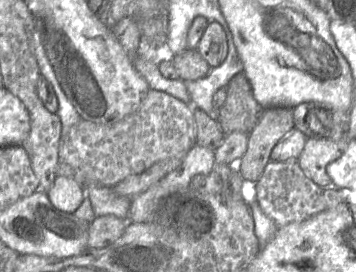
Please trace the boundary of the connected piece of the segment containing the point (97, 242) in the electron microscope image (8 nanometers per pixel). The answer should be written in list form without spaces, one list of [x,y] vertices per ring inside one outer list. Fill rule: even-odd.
[[[115,215],[97,216],[90,224],[88,248],[104,248],[118,240],[129,222]]]

